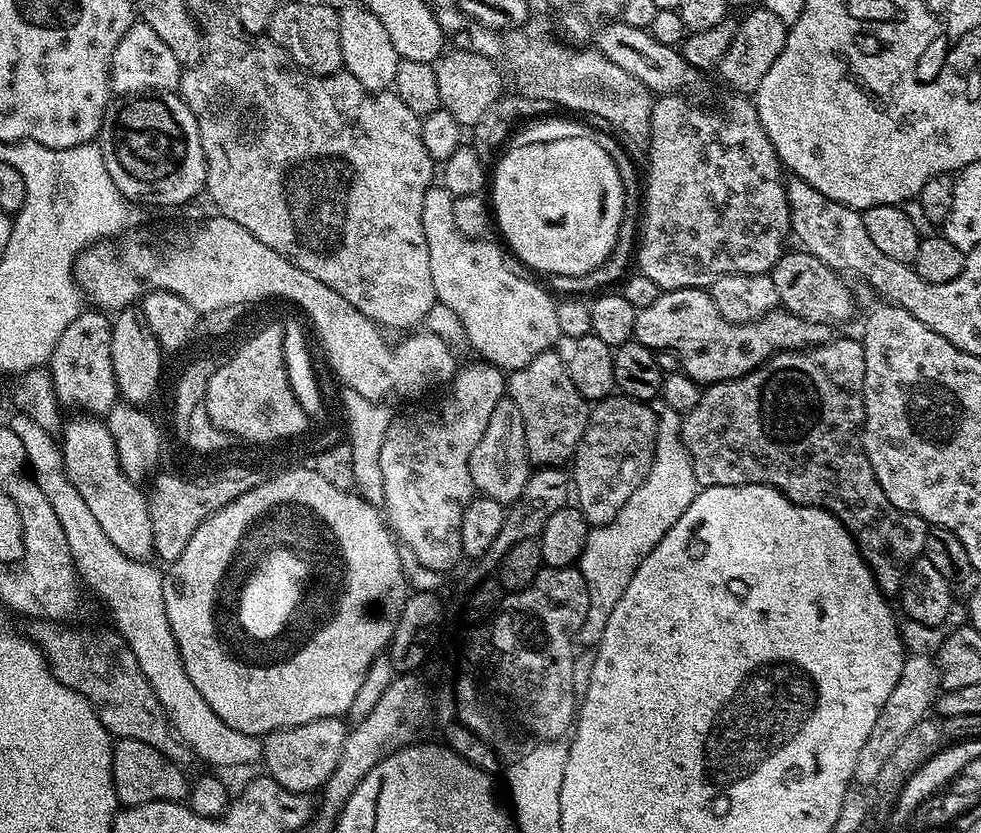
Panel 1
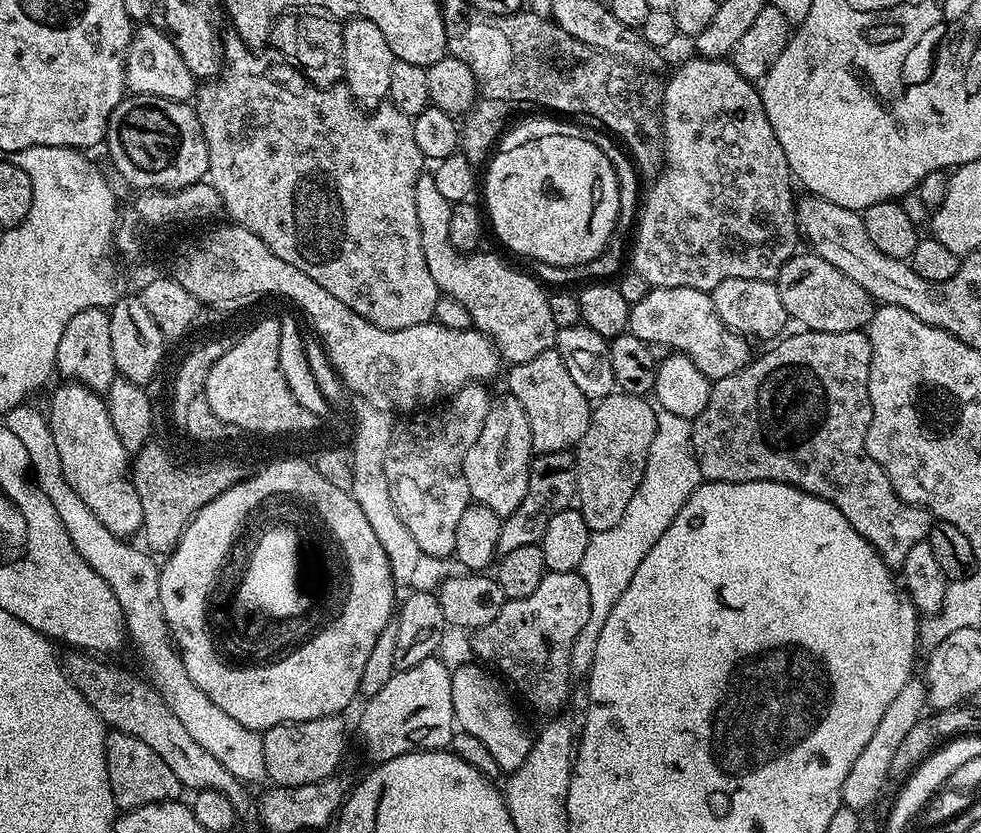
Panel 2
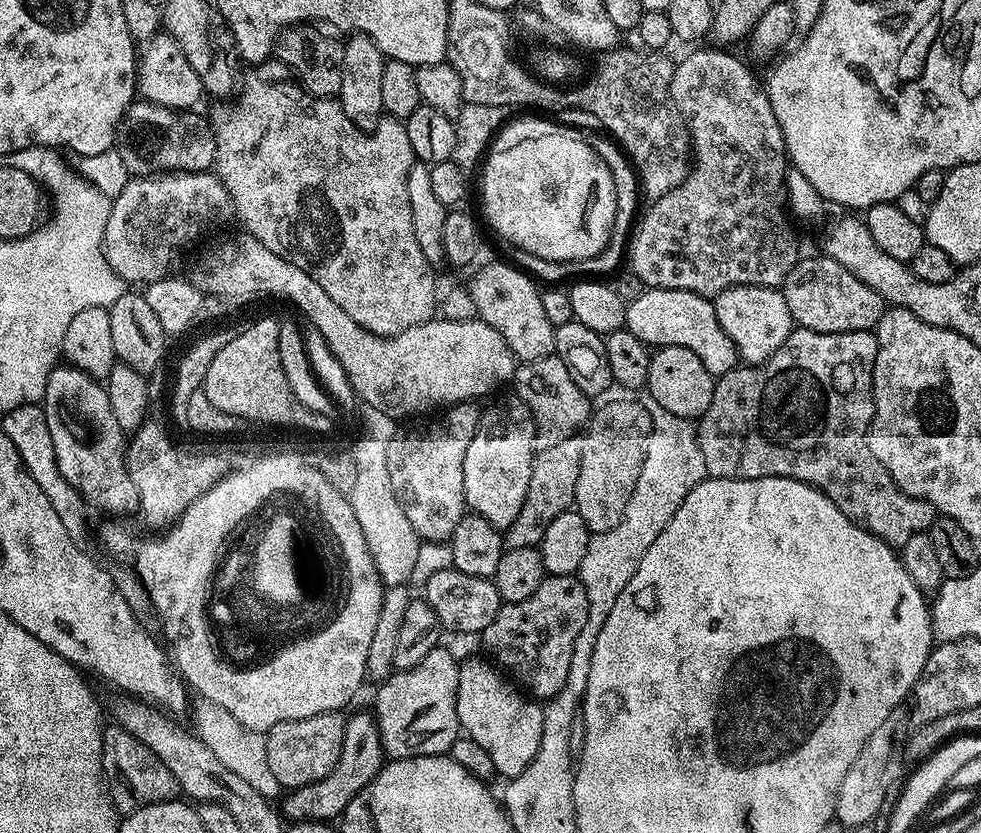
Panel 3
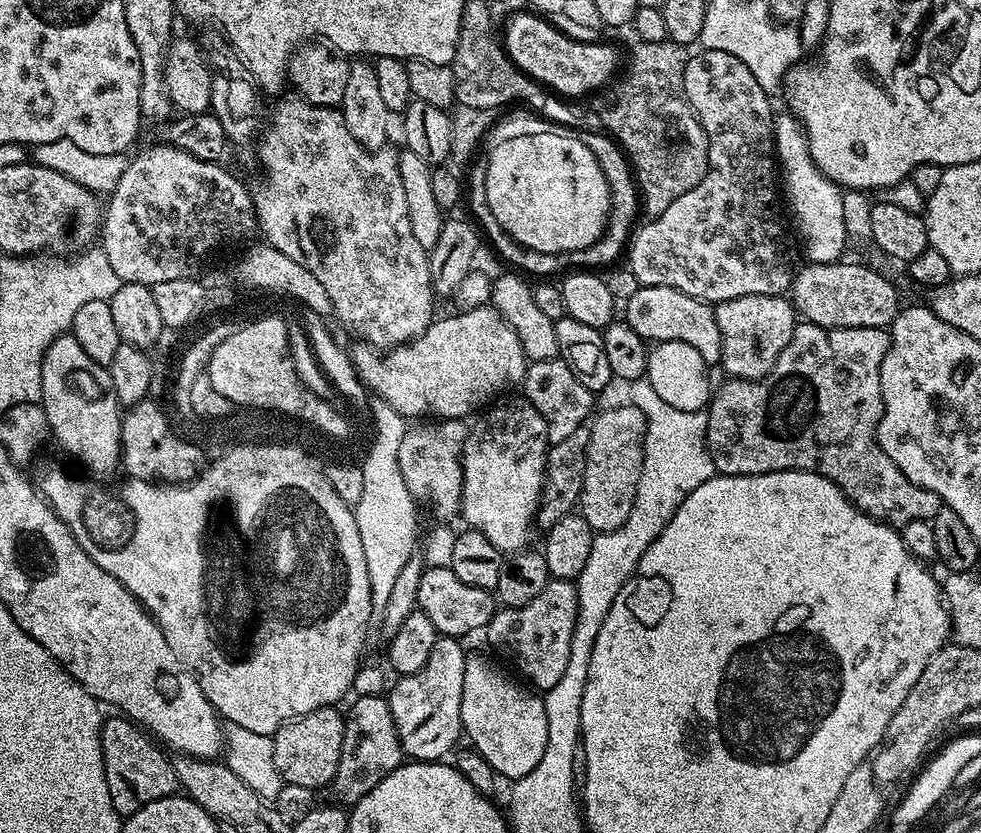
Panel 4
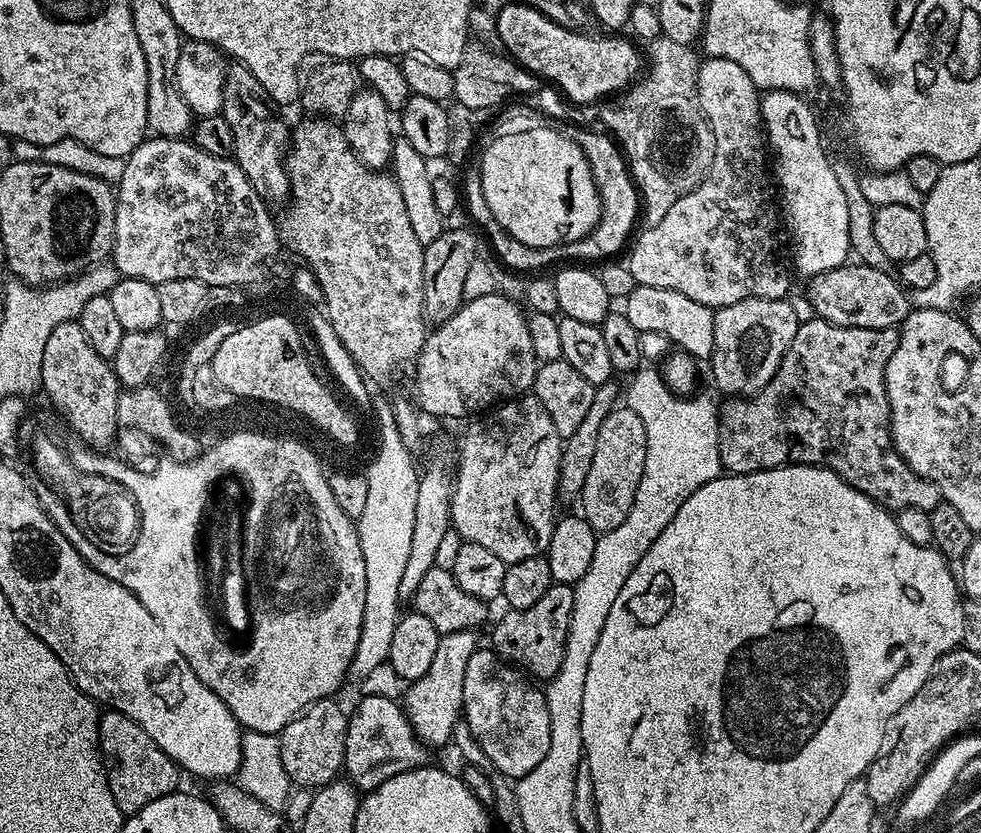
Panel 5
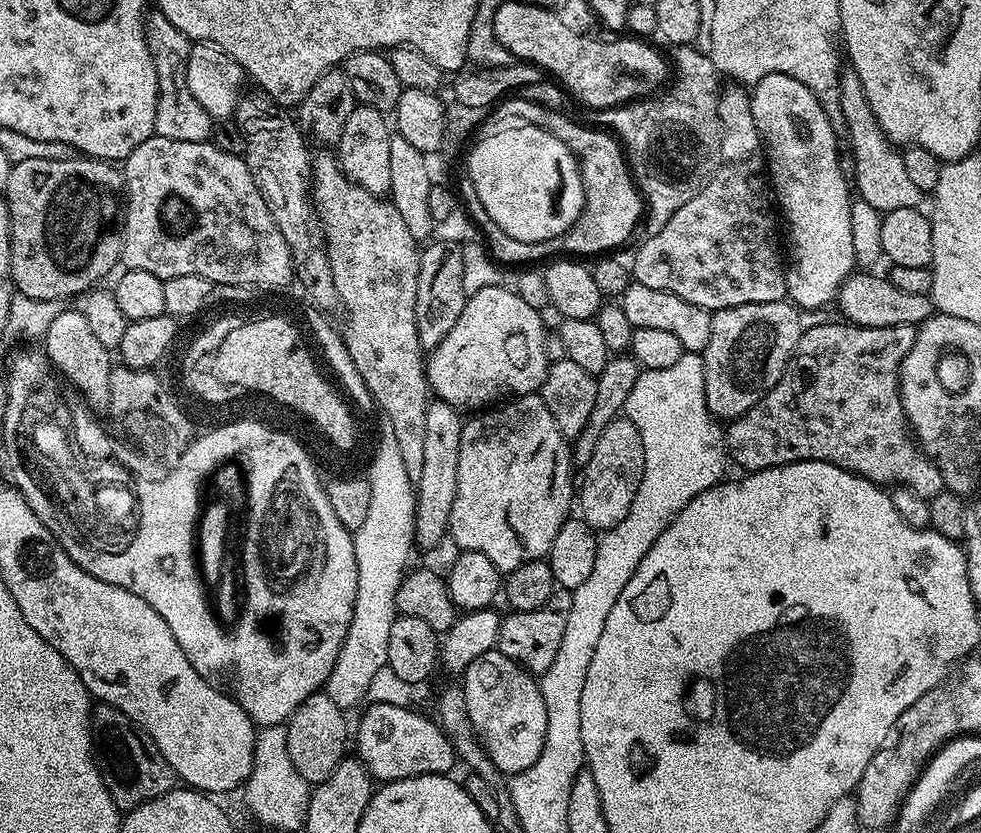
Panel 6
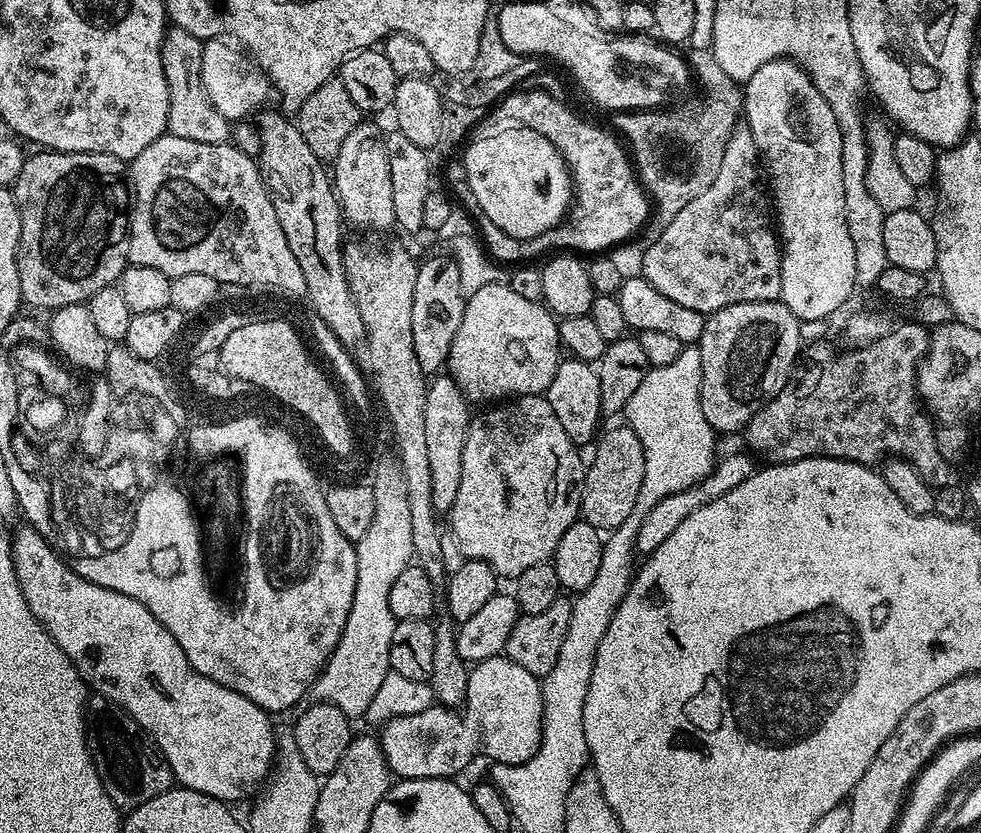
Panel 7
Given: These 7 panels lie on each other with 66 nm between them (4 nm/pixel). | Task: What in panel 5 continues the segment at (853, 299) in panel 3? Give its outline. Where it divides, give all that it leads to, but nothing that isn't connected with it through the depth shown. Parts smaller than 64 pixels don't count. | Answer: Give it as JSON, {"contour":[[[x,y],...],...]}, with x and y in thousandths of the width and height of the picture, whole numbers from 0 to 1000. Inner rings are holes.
{"contour":[[[865,315],[858,321],[829,333],[824,358],[835,383],[848,390],[873,395],[903,395],[916,393],[929,375],[926,352],[910,331],[876,315]]]}

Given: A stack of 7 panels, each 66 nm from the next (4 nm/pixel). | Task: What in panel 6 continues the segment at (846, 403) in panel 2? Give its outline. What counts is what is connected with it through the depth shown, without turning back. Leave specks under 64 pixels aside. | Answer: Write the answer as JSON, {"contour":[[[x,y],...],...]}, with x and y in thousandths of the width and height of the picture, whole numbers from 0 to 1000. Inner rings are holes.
{"contour":[[[865,387],[858,389],[832,389],[829,394],[821,393],[815,400],[815,409],[811,417],[811,426],[803,435],[803,443],[800,444],[799,451],[794,459],[785,467],[779,477],[760,497],[756,497],[752,503],[745,505],[740,514],[740,543],[750,557],[758,561],[759,568],[775,567],[779,562],[792,562],[798,557],[811,557],[814,552],[833,552],[834,555],[846,555],[863,567],[873,567],[879,574],[898,583],[920,583],[932,588],[941,600],[948,601],[956,593],[964,589],[960,564],[946,546],[942,539],[934,532],[931,520],[926,511],[926,503],[919,492],[919,478],[917,477],[917,437],[928,425],[928,415],[932,415],[934,409],[933,389],[922,389],[911,391],[899,391],[898,394],[879,394]]]}

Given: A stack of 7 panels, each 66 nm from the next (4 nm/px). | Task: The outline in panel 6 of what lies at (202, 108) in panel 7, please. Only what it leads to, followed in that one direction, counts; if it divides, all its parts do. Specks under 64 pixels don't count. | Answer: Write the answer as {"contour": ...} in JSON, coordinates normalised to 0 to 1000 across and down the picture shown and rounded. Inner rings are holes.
{"contour":[[[155,12],[150,16],[147,25],[147,40],[149,41],[149,55],[153,60],[153,70],[157,79],[157,89],[161,94],[161,122],[157,137],[157,160],[165,166],[177,166],[177,170],[212,170],[218,163],[218,145],[206,127],[202,127],[202,120],[194,113],[194,103],[190,98],[190,74],[197,55],[197,49],[192,47],[169,17]]]}

